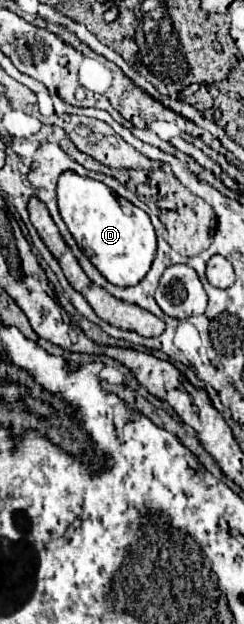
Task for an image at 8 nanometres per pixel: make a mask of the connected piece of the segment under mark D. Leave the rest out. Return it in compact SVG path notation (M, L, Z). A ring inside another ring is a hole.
M73 171L61 173L57 195L61 217L75 237L79 249L107 277L107 281L119 287L137 285L147 275L157 251L155 229L149 215L127 199L115 195L105 183Z

